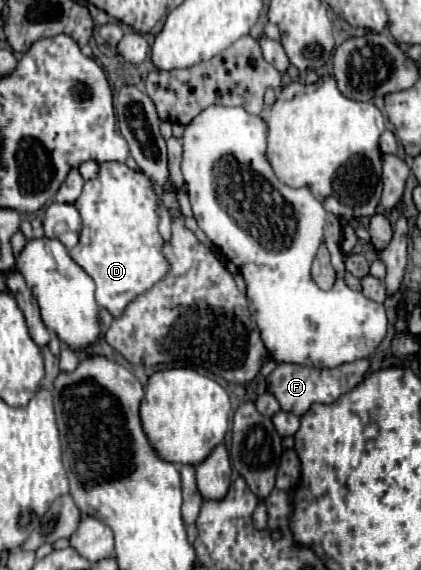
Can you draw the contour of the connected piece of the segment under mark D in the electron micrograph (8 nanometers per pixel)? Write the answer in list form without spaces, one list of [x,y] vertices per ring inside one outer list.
[[[103,162],[97,178],[87,180],[81,196],[75,200],[75,208],[81,214],[81,236],[79,244],[69,250],[69,256],[95,280],[97,304],[115,318],[139,294],[163,280],[169,270],[163,254],[165,242],[157,228],[157,206],[159,198],[147,174],[117,162]]]

